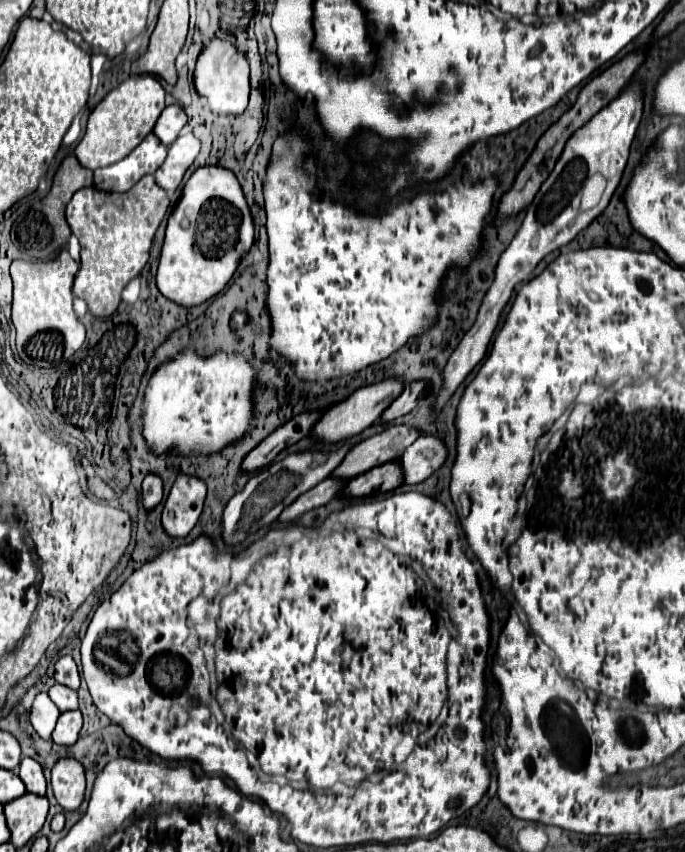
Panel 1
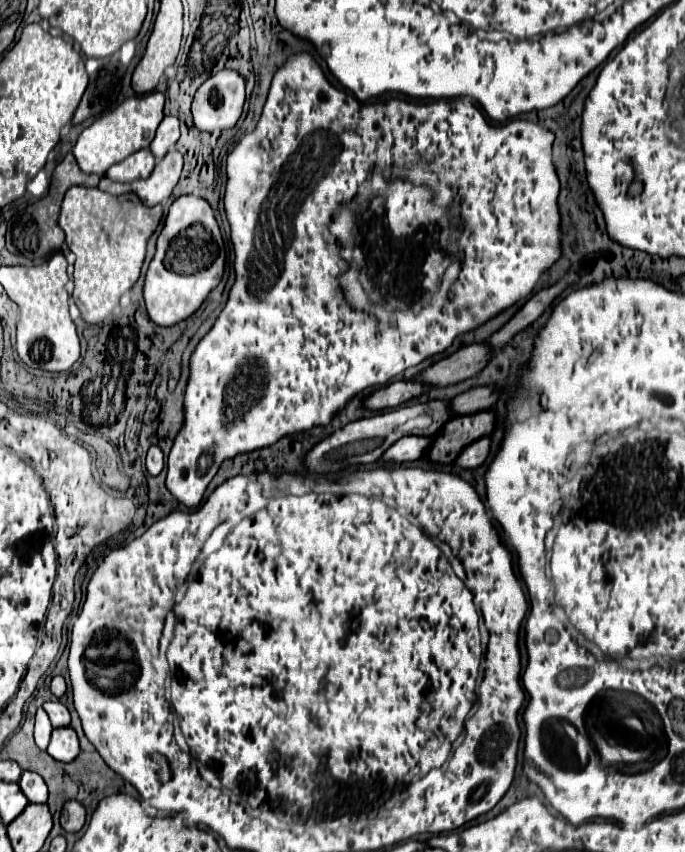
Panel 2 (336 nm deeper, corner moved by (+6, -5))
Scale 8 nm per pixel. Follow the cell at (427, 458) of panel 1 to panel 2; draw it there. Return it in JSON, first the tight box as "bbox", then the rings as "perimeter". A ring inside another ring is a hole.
{"bbox":[456,437,490,469],"perimeter":[[[484,437],[484,439],[478,439],[476,443],[472,443],[470,447],[466,447],[460,457],[456,459],[456,463],[460,467],[466,467],[466,469],[474,469],[474,467],[480,467],[490,455],[490,439]]]}

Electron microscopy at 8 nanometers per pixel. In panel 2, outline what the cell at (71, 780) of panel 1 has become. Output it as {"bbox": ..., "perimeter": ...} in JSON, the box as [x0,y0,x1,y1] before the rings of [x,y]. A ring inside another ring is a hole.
{"bbox":[60,799,86,833],"perimeter":[[[74,799],[66,801],[62,817],[60,817],[60,823],[62,823],[64,831],[78,833],[84,827],[84,821],[86,821],[86,809],[78,801],[74,801]]]}

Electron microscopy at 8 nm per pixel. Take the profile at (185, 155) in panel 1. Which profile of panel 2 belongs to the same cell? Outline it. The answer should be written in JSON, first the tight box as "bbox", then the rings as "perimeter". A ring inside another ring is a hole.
{"bbox":[132,147,182,207],"perimeter":[[[174,147],[168,151],[168,155],[156,163],[152,175],[148,179],[132,181],[132,191],[146,203],[148,207],[168,201],[172,195],[172,189],[176,187],[182,171],[182,153],[178,153]]]}

